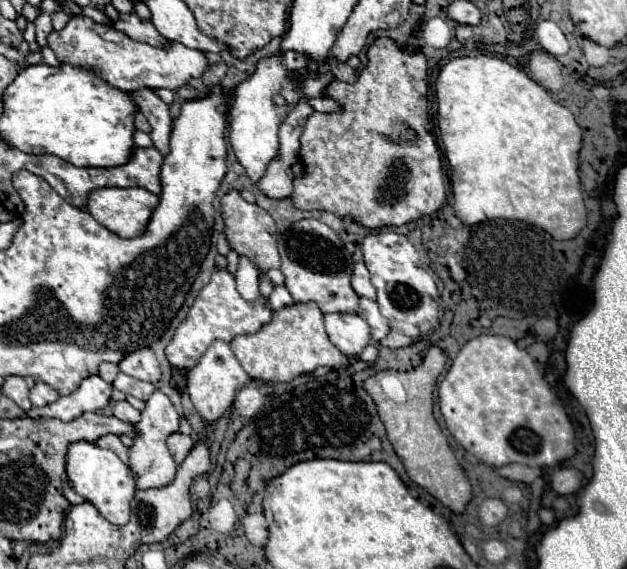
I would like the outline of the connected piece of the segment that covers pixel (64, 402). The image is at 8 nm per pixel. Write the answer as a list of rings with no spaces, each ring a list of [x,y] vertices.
[[[89,376],[85,378],[75,392],[59,396],[55,402],[43,406],[43,408],[31,408],[27,414],[31,418],[35,416],[49,416],[59,420],[73,420],[75,416],[81,416],[83,412],[95,412],[109,404],[113,384],[105,382],[101,376]]]

